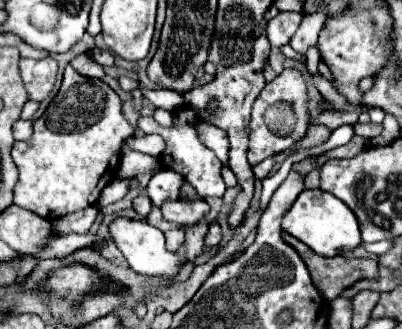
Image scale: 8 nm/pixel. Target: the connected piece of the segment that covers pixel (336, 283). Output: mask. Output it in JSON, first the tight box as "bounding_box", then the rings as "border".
{"bounding_box":[284,234,378,300],"border":[[[284,234],[284,240],[298,250],[304,264],[310,270],[310,276],[314,278],[314,286],[320,290],[320,294],[326,300],[334,300],[344,288],[352,286],[360,278],[378,276],[376,258],[352,258],[352,260],[348,260],[344,256],[322,258],[322,256],[310,252],[310,248],[306,248],[306,244],[302,244],[300,240],[296,240],[290,234]]]}

